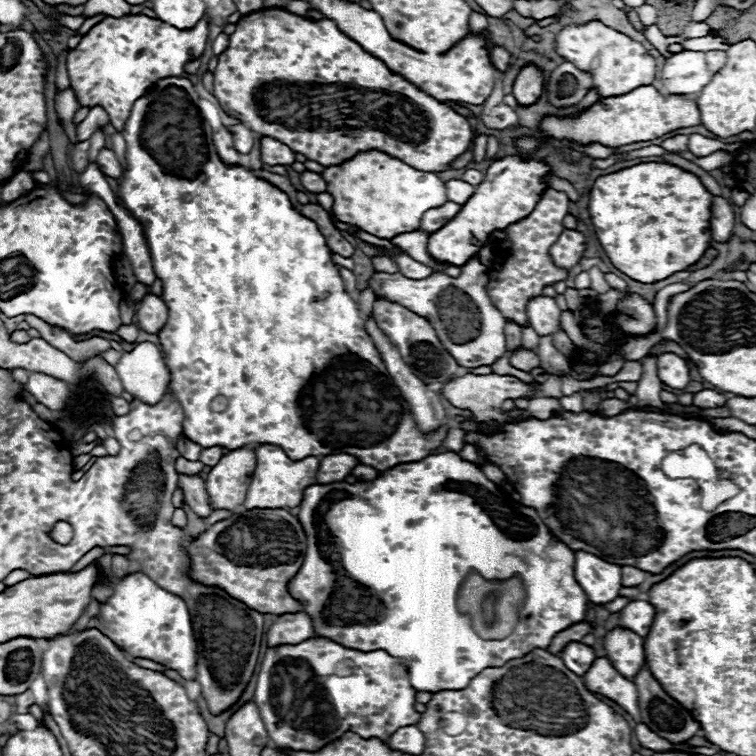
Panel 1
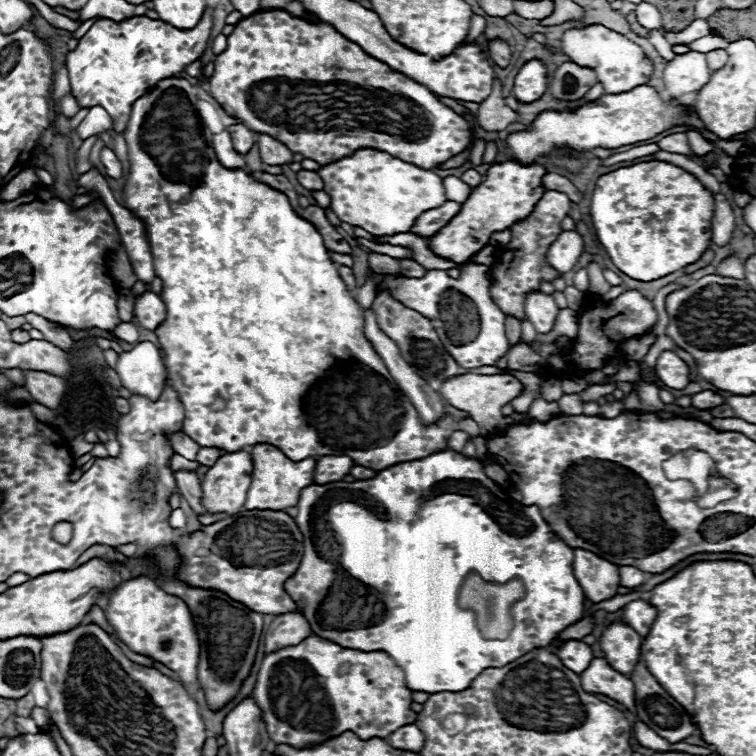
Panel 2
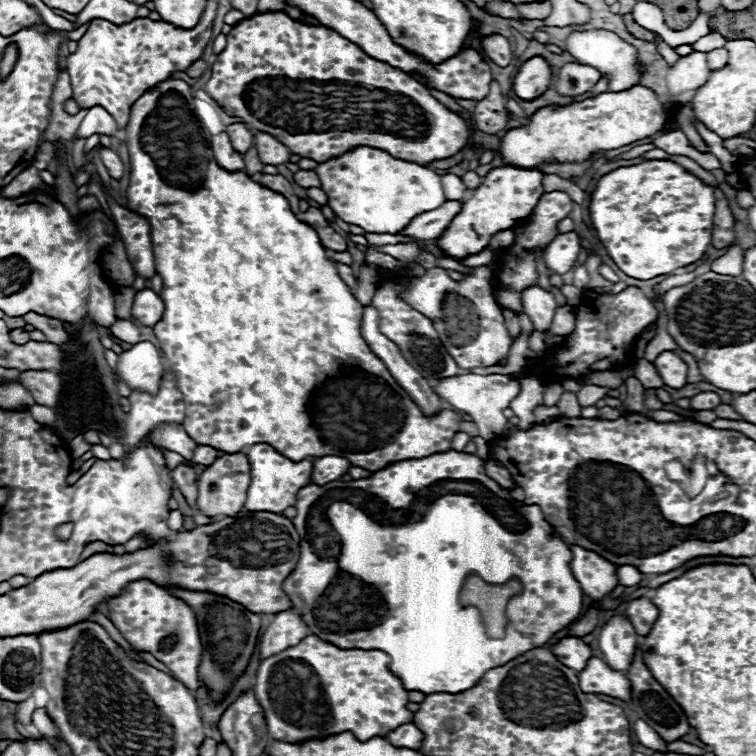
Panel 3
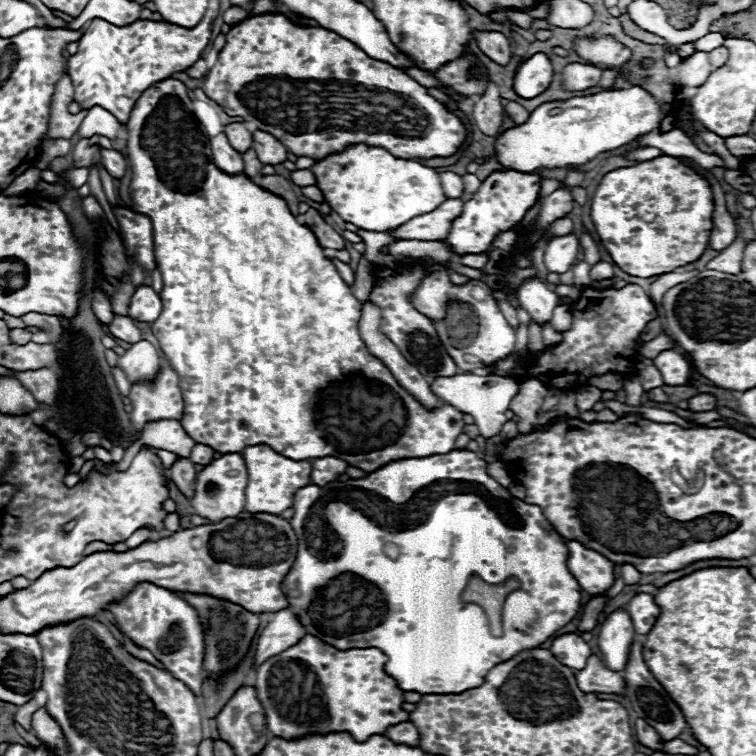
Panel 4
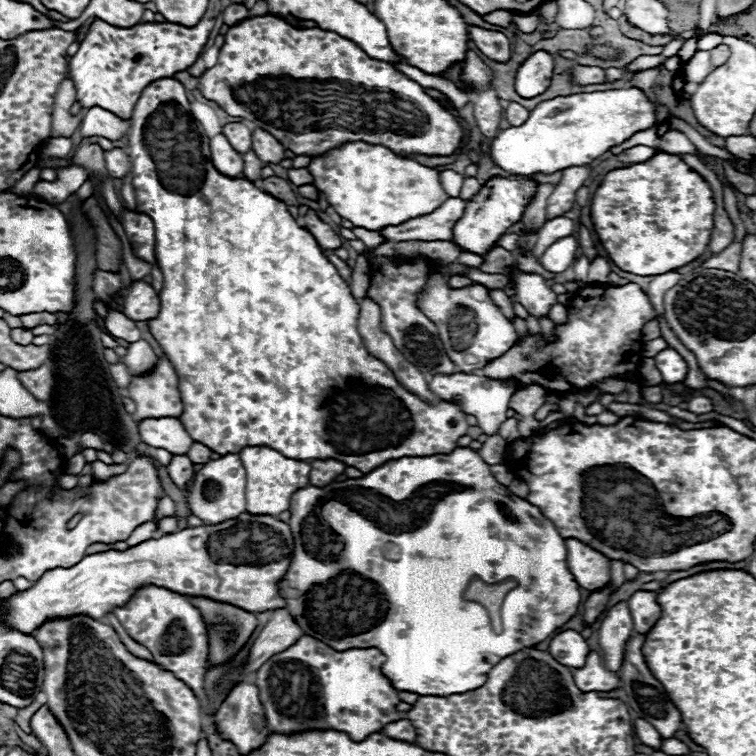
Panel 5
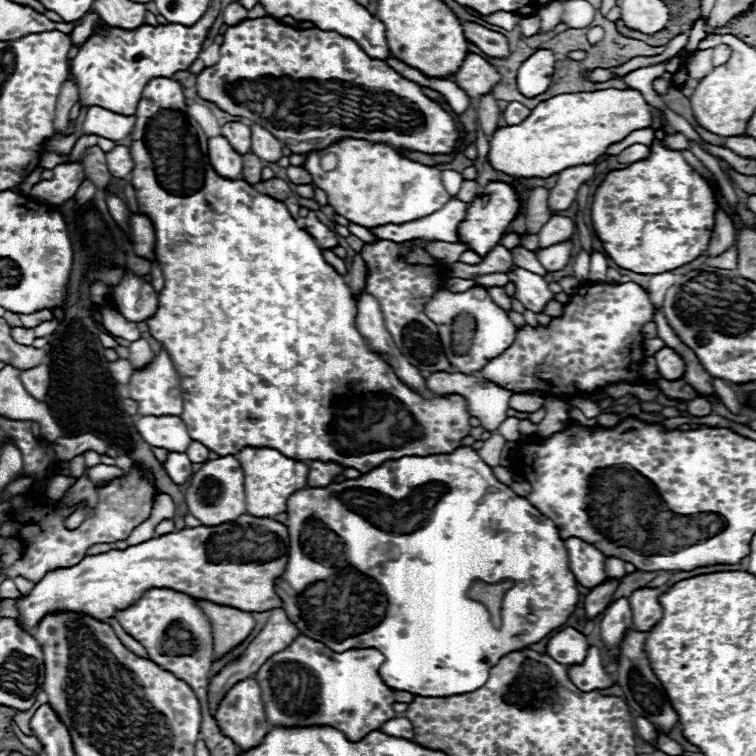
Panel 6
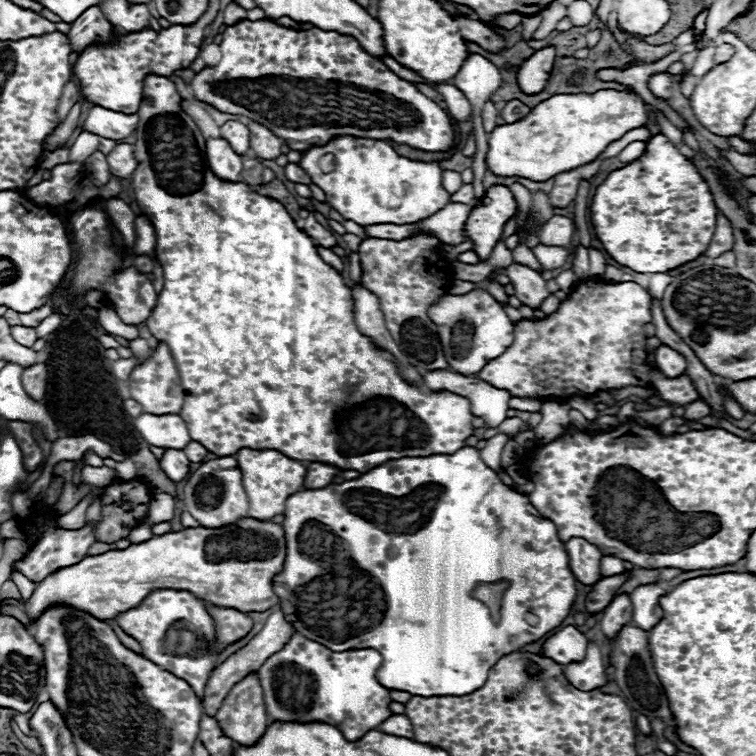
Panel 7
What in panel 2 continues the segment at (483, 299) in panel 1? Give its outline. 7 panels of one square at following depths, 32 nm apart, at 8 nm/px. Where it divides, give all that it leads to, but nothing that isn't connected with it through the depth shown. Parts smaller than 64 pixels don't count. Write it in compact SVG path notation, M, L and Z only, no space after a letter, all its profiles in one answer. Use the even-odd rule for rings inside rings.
M466 264L458 280L450 278L444 270L428 270L422 278L404 278L400 274L376 276L376 288L390 288L394 298L404 302L408 308L424 314L432 320L444 348L462 368L494 366L506 356L510 342L506 338L505 315L494 304L490 296L492 272L482 264Z

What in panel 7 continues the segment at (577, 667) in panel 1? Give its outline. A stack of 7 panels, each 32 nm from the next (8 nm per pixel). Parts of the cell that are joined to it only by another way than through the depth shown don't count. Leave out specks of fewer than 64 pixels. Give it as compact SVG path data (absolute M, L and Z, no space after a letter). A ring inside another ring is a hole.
M566 626L542 644L540 656L550 658L556 664L570 664L584 658L586 646L588 646L586 636L578 632L574 626Z

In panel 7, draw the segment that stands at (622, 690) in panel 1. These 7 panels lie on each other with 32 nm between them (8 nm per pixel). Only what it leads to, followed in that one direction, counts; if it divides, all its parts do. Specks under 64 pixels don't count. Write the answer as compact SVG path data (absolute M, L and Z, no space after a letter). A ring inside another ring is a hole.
M588 642L588 650L582 662L570 662L564 666L566 680L578 690L594 690L606 684L604 660L600 648L594 642Z

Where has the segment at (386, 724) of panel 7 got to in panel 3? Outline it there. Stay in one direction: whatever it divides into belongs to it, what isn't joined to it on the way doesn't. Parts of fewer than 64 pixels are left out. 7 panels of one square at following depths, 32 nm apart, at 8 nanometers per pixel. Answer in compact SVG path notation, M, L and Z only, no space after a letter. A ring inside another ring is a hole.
M410 722L410 724L400 724L398 728L390 730L386 736L394 746L406 746L406 748L420 748L422 744L422 734L420 730Z

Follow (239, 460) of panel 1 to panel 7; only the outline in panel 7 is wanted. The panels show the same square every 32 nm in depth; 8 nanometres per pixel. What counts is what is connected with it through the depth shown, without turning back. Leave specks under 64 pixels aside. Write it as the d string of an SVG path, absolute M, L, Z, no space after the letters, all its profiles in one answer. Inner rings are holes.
M234 456L214 458L208 462L202 462L202 466L192 472L184 480L184 508L198 520L202 528L222 528L230 524L238 524L238 520L248 516L248 496L242 486L242 472L238 468L238 462Z

